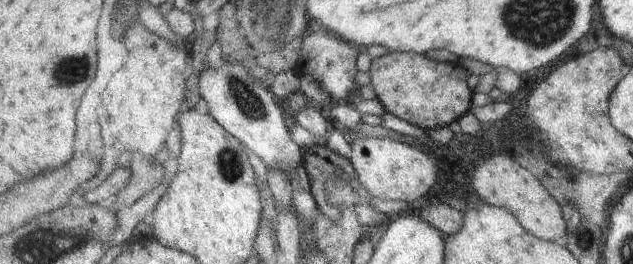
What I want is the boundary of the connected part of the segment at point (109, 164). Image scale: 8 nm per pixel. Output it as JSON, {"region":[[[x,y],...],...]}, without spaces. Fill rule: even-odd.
{"region":[[[142,24],[129,28],[125,34],[129,60],[125,66],[113,74],[107,92],[103,92],[103,102],[99,108],[98,122],[101,128],[103,158],[97,180],[103,182],[119,168],[117,160],[123,152],[130,155],[137,151],[148,157],[157,156],[167,142],[167,134],[179,121],[179,110],[185,100],[185,68],[190,64],[191,52],[173,45]]]}

